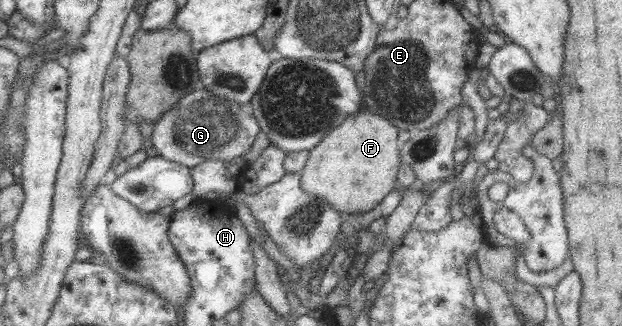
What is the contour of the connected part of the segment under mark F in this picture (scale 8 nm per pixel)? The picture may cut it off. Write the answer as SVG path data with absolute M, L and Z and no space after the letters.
M370 111L346 118L336 132L331 132L324 143L311 150L302 184L308 193L319 196L340 211L348 214L368 212L397 187L401 166L399 129L383 116Z

